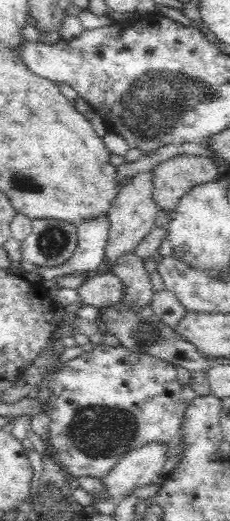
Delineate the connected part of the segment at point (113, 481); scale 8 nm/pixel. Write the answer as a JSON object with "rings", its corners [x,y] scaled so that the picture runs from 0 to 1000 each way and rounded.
{"rings":[[[648,852],[617,860],[583,862],[552,869],[448,917],[439,925],[457,931],[457,946],[483,950],[500,964],[548,958],[578,946],[583,939],[609,939],[648,927],[678,925],[709,916],[704,896],[722,889],[722,862],[730,852]]]}

